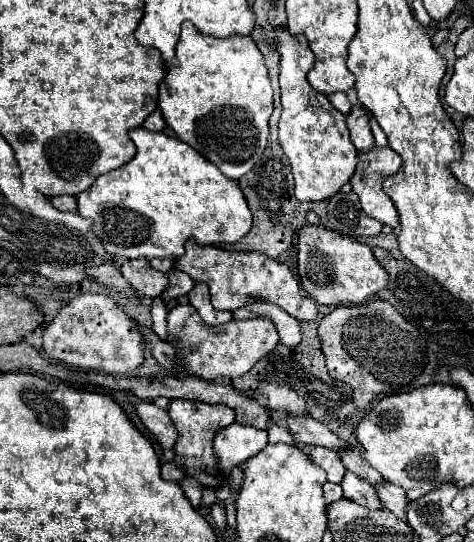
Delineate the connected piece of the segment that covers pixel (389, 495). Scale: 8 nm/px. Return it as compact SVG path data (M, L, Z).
M383 480L381 486L375 486L375 492L377 492L381 504L383 504L387 510L391 510L397 518L405 520L405 512L407 512L409 500L407 500L407 496L405 496L405 490L401 490L401 486Z

